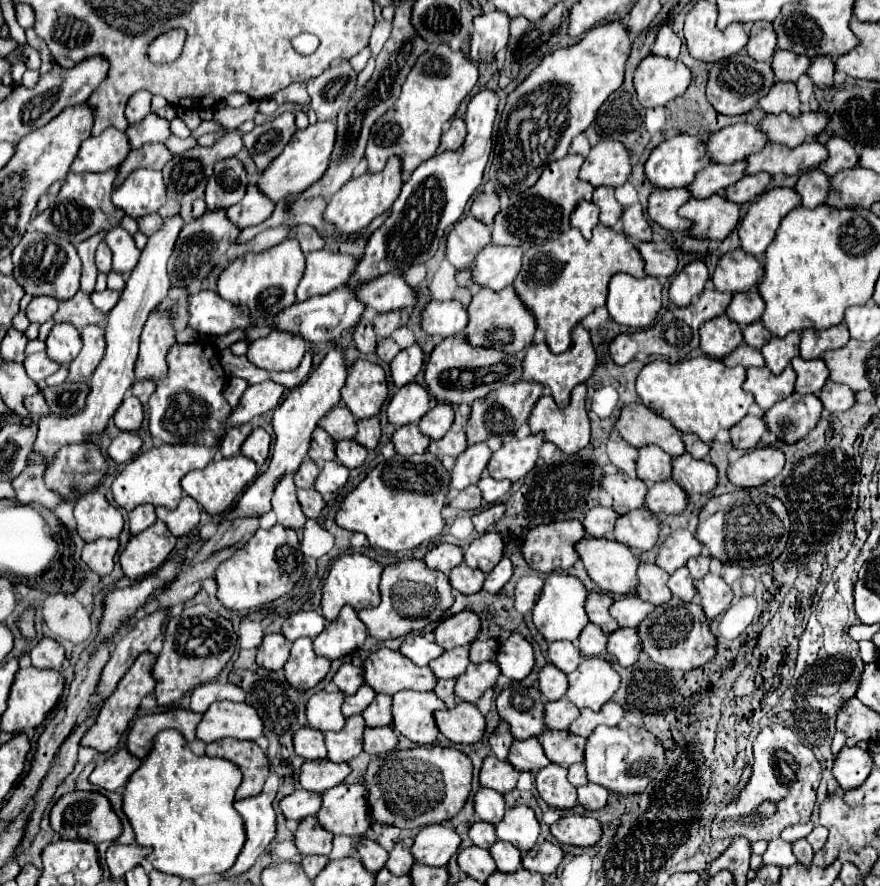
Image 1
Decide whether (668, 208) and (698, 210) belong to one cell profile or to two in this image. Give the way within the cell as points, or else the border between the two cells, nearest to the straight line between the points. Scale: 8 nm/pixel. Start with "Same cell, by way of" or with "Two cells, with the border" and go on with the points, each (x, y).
Two cells, with the border (686, 233), (691, 227), (691, 221), (680, 217), (678, 211), (691, 198)

